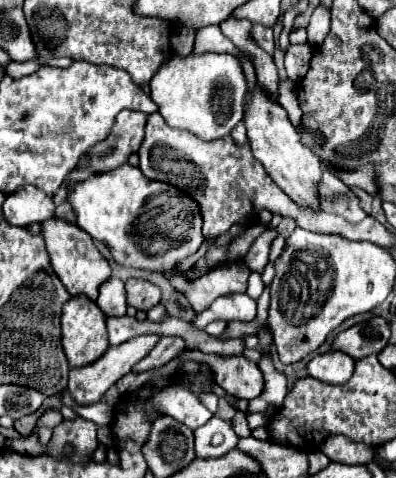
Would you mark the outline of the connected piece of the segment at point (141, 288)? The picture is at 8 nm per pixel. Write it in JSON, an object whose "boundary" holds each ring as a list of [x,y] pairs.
{"boundary":[[[131,278],[131,280],[125,282],[125,288],[127,288],[129,306],[133,306],[137,310],[143,310],[143,312],[151,310],[161,300],[161,290],[157,286],[153,286],[151,282]]]}

